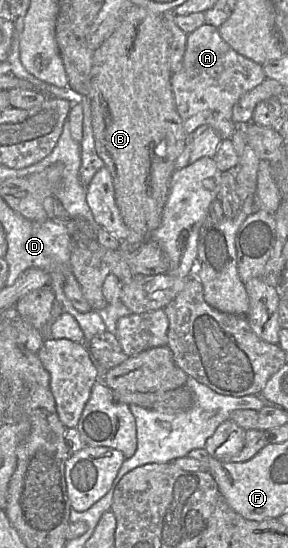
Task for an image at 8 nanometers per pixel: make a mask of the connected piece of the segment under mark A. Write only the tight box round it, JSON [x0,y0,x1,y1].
[171,23,265,139]

